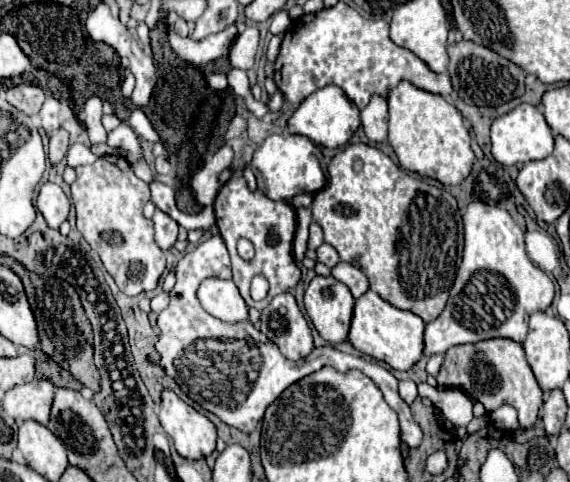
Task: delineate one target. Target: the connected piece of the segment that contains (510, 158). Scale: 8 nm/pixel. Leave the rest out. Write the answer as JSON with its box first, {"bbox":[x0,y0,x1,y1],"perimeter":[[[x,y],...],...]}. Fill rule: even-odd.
{"bbox":[492,104,554,164],"perimeter":[[[518,104],[512,112],[496,118],[492,122],[492,156],[502,164],[524,164],[530,160],[542,160],[552,154],[554,148],[554,136],[550,126],[544,120],[544,114],[540,108],[532,104]]]}

